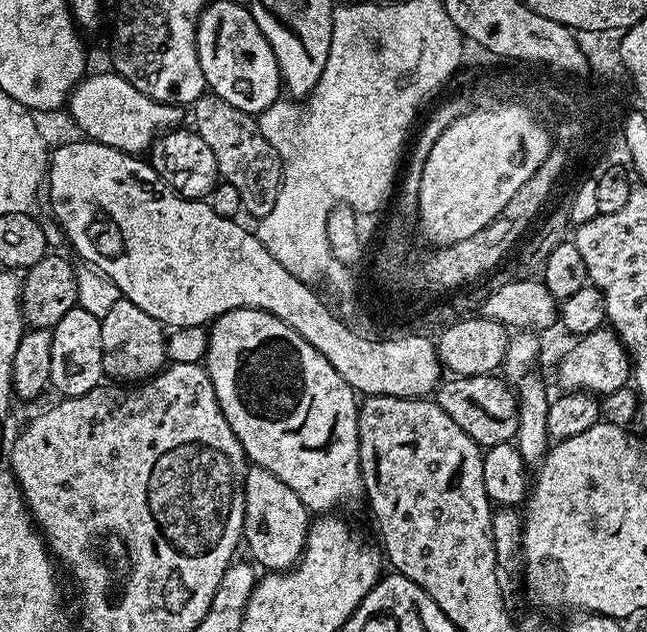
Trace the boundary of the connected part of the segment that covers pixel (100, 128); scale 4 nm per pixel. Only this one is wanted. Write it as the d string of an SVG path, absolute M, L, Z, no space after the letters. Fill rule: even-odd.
M114 70L100 72L97 76L85 75L68 97L66 111L73 116L89 140L97 140L123 152L144 154L151 149L152 141L162 130L171 130L185 119L186 112L179 104L159 104L154 98L142 94L126 78Z

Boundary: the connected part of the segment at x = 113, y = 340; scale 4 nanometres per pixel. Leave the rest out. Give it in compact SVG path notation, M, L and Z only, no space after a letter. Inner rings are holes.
M121 298L107 311L106 316L100 318L102 330L102 366L104 376L116 382L147 382L161 371L166 364L167 346L165 344L165 329L146 310L138 310L134 302Z

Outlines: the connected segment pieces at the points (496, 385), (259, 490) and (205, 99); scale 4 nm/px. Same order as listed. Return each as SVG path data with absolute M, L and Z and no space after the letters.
M482 374L452 376L448 379L437 385L434 402L454 419L464 433L469 434L472 441L482 448L490 449L494 445L502 445L515 439L517 418L515 393L501 377Z
M249 467L244 476L244 530L242 533L243 543L248 543L252 551L251 559L261 569L268 572L282 572L291 569L300 555L304 553L304 543L308 537L308 525L310 513L304 504L282 482L282 478L274 478L270 470Z
M211 94L198 97L196 103L191 105L190 120L191 116L195 132L200 135L202 142L206 142L206 146L210 146L210 150L214 150L214 158L218 158L218 170L223 182L238 190L243 211L249 212L253 218L270 214L278 199L282 161L274 146L262 138L257 117L251 112L238 110L238 106L230 106L230 102Z

